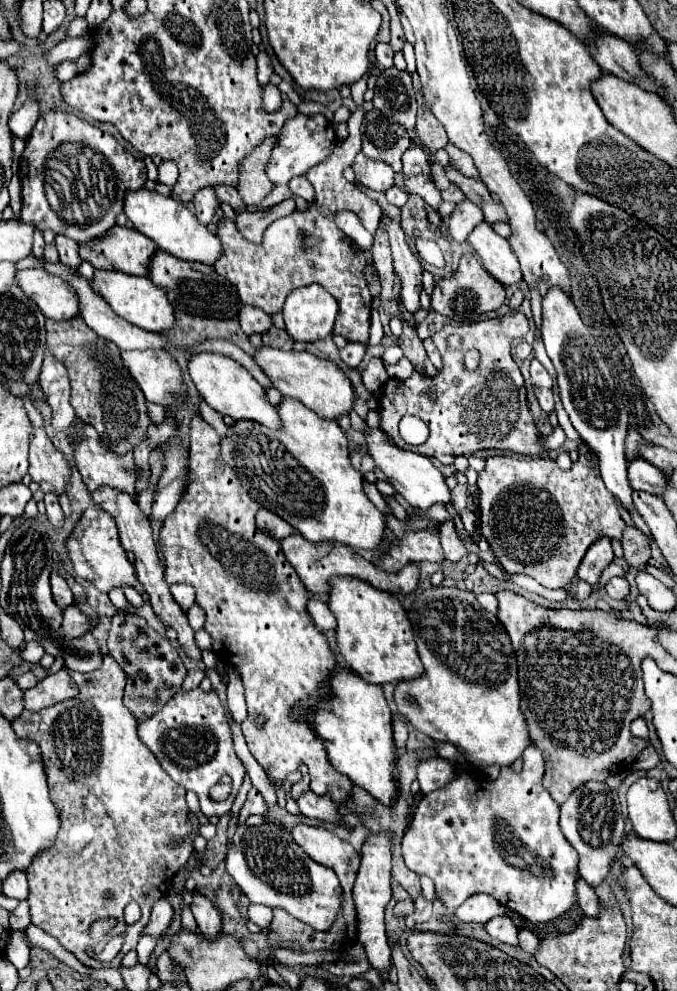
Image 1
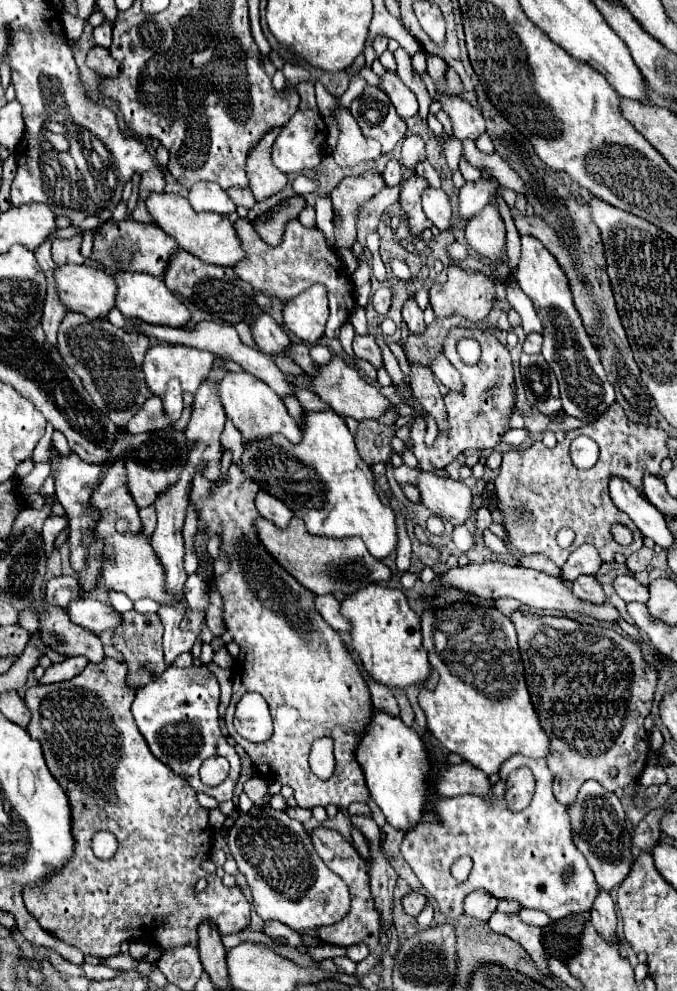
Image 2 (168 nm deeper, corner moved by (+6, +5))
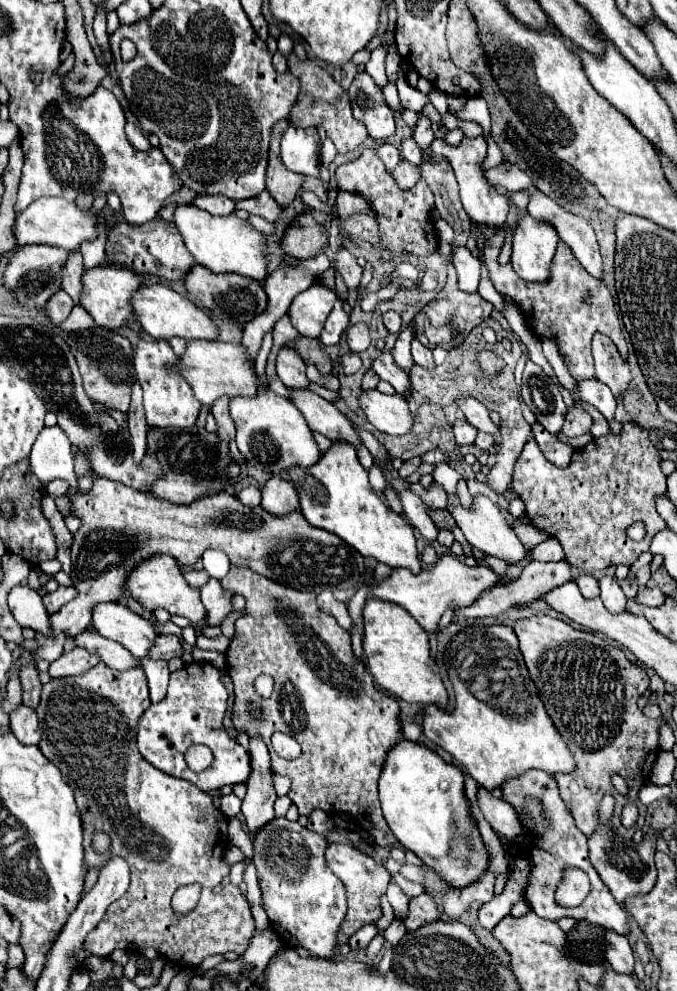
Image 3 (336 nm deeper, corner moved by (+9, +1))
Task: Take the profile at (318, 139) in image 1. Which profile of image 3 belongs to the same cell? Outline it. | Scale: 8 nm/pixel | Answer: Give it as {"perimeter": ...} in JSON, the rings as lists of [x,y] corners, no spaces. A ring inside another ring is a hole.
{"perimeter":[[[290,124],[282,136],[280,154],[288,170],[318,178],[320,138],[314,128],[300,128]]]}

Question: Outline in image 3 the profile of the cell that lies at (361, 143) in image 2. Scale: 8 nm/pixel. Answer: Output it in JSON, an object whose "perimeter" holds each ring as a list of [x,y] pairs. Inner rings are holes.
{"perimeter":[[[296,54],[290,56],[288,60],[288,68],[294,76],[298,76],[302,88],[300,88],[300,94],[298,94],[298,100],[290,112],[290,124],[294,126],[310,126],[314,124],[314,116],[324,116],[322,118],[322,126],[326,128],[326,134],[328,138],[334,142],[338,154],[346,154],[350,150],[356,150],[356,148],[362,148],[364,142],[368,140],[368,132],[364,128],[364,124],[356,122],[354,116],[352,116],[352,110],[350,110],[350,98],[348,94],[334,82],[334,78],[322,68],[318,66],[314,60],[306,60],[306,62],[300,62],[296,58]]]}

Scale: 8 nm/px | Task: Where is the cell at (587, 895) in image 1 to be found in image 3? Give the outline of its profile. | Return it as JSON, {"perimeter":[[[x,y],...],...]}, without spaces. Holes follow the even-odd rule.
{"perimeter":[[[604,930],[604,940],[606,940],[606,960],[612,964],[612,968],[620,974],[632,974],[634,970],[634,954],[628,944],[626,936],[620,936],[612,930]]]}

